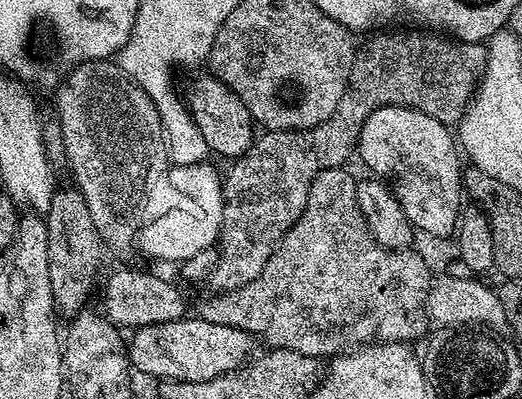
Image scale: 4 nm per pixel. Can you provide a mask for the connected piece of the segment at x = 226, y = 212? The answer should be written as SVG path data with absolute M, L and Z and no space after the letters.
M390 32L375 33L375 38L367 44L366 50L357 51L354 66L350 69L350 84L332 117L319 126L309 126L306 130L266 130L263 138L261 135L250 149L231 165L234 167L224 174L222 228L216 243L219 260L208 281L210 286L215 286L215 291L238 290L239 287L248 285L256 276L260 276L266 261L276 253L275 247L279 245L280 239L302 214L310 191L310 181L320 171L345 163L345 158L357 147L358 133L362 131L364 120L373 110L379 110L381 106L407 106L410 110L419 110L447 124L461 122L475 93L474 77L477 74L479 77L480 74L479 47L474 44L462 45L430 32L386 33Z

